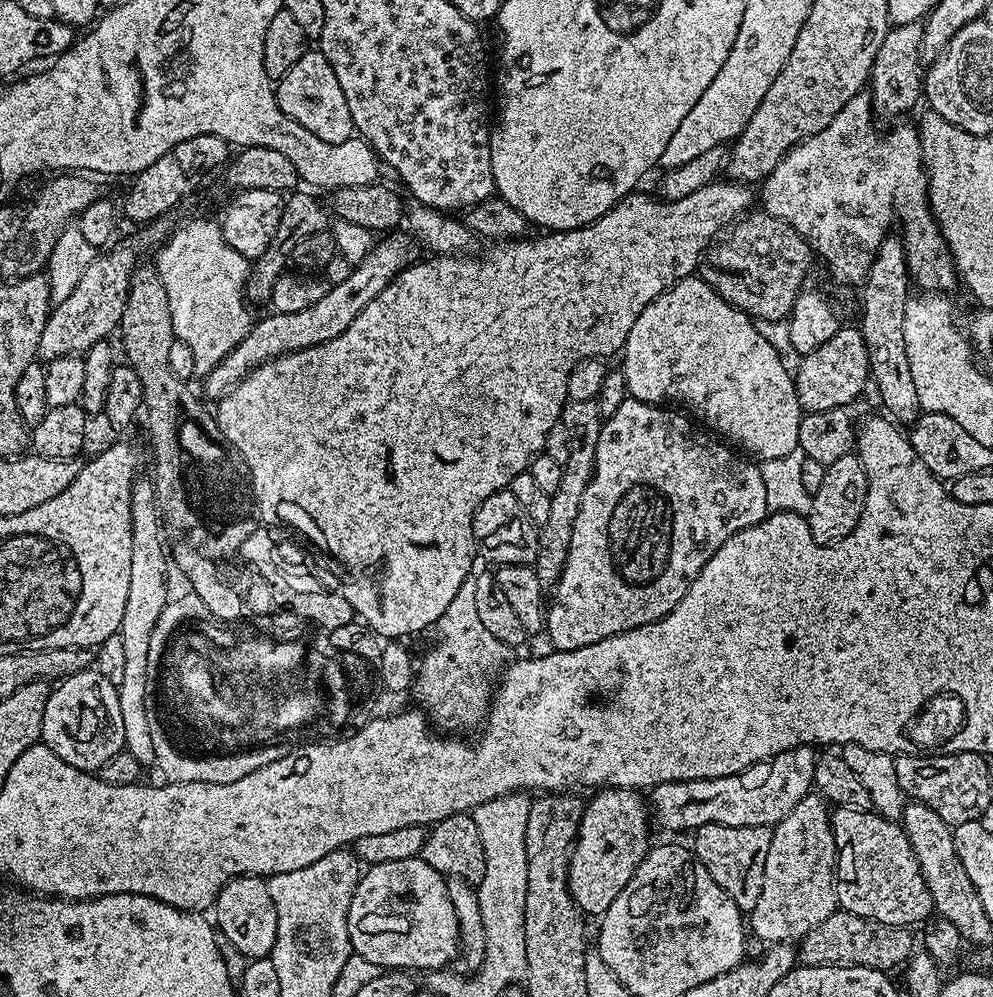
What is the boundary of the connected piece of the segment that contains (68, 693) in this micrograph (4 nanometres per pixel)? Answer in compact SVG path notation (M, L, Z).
M95 670L79 672L59 681L48 693L40 727L42 743L54 750L62 762L95 773L124 748L122 710L118 710L116 689L117 685Z

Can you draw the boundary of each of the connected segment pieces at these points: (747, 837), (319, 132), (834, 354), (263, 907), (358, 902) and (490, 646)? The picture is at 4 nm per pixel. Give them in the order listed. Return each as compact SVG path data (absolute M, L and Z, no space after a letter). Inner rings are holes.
M707 824L695 829L695 836L694 851L710 878L730 894L741 913L750 914L758 906L758 894L762 894L762 874L766 870L766 854L770 854L772 828Z
M306 50L290 70L278 81L274 88L276 101L282 110L298 126L306 126L310 134L322 138L322 142L341 144L353 139L354 129L350 118L350 106L346 106L346 94L338 86L338 74L330 62L318 50Z
M840 326L828 341L822 342L822 346L818 346L813 352L803 353L799 360L800 365L794 368L796 397L805 413L848 408L851 400L858 399L860 391L869 387L866 342L859 327Z
M235 876L218 894L214 905L214 924L219 932L234 942L237 950L249 960L271 957L274 938L278 934L278 910L274 910L274 898L270 898L268 882L262 876Z
M406 858L401 864L373 864L361 875L356 883L356 889L352 895L352 905L348 911L349 938L352 943L353 953L358 954L364 960L376 960L376 968L380 970L417 970L416 968L444 968L456 956L456 947L460 944L460 920L456 917L456 908L448 904L448 888L444 884L439 872L433 872L431 866L418 862L417 858Z
M474 579L462 582L458 594L446 614L438 618L434 625L436 645L419 658L414 672L411 694L416 695L419 707L433 725L440 724L444 734L468 734L472 724L483 725L488 719L488 709L492 706L494 685L509 663L509 649L478 619L478 609L474 603Z

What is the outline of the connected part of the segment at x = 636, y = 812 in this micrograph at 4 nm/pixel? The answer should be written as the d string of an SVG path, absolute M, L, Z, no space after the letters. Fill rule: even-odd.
M604 786L593 796L596 797L585 803L576 842L572 845L572 857L568 863L568 892L580 907L581 913L587 914L589 917L592 915L600 918L603 917L606 910L610 910L614 898L618 898L618 894L622 894L622 890L626 890L630 878L634 878L638 866L644 861L644 855L650 847L650 841L648 841L650 808L645 797L643 800L640 797L643 795L634 788Z

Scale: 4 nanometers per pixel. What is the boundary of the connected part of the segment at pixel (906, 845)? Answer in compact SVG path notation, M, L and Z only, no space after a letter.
M847 806L835 807L830 817L837 851L835 881L839 907L899 928L923 925L934 912L932 895L903 823L888 820L875 810Z

